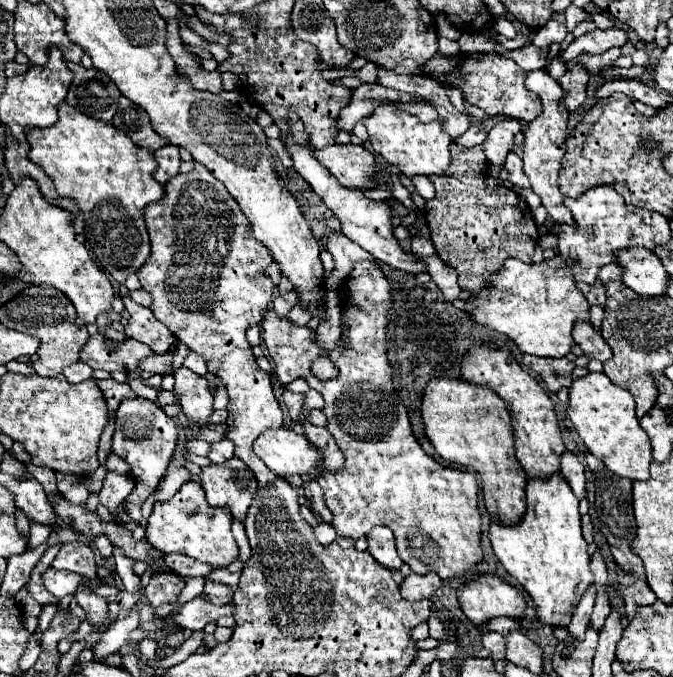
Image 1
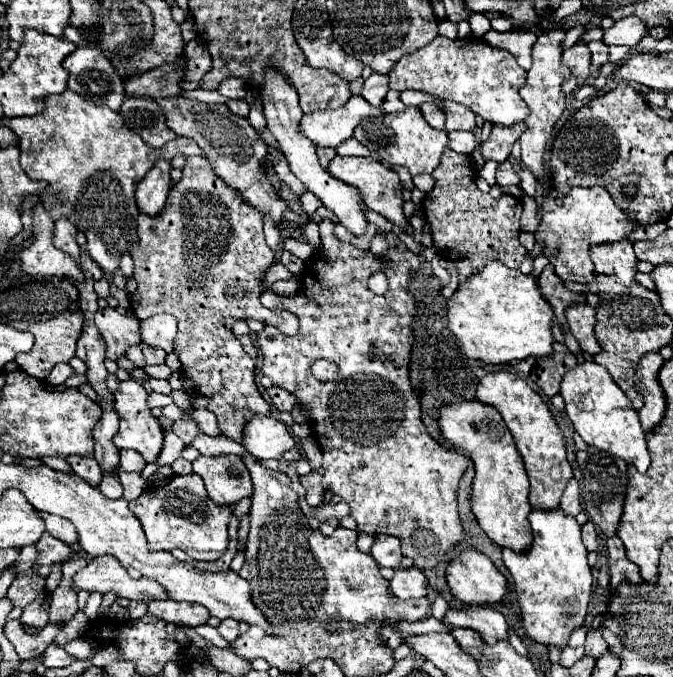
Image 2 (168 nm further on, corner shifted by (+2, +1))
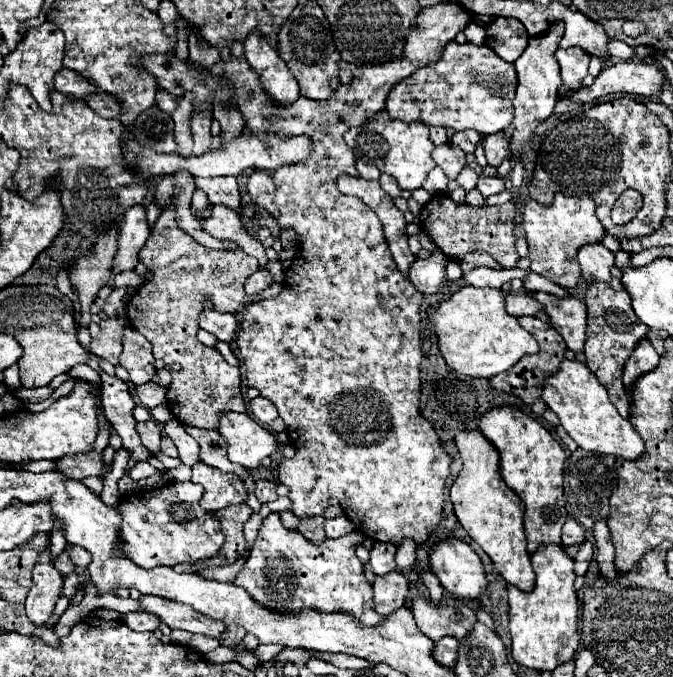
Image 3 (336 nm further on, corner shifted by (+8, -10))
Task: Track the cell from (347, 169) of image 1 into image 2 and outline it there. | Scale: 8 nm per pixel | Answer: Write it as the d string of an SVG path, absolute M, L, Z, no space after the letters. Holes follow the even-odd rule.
M336 155L330 165L328 165L330 173L338 179L338 181L344 181L346 185L352 185L360 191L364 203L378 211L382 217L386 217L388 221L392 221L396 227L400 227L402 231L406 229L408 221L404 217L404 211L402 211L402 203L404 203L404 197L402 197L402 187L400 187L400 179L398 175L390 169L390 167L384 167L380 161L374 161L370 157L340 157Z

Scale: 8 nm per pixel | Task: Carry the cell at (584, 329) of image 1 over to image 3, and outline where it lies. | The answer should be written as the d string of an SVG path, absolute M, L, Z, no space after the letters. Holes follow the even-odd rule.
M536 292L534 298L544 304L544 310L552 320L552 326L560 332L566 346L576 354L584 352L584 336L586 336L584 302L574 296L558 298L558 296L544 294L544 292Z

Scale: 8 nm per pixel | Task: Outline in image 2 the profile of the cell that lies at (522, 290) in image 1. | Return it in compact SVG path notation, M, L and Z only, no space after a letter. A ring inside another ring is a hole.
M490 261L480 273L470 275L448 299L448 329L462 343L470 359L486 365L510 363L530 355L552 353L552 307L538 289L538 279Z

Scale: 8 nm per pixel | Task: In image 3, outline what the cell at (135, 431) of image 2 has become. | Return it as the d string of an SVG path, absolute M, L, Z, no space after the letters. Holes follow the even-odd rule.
M104 372L100 376L102 376L100 396L102 396L102 410L106 414L106 420L114 426L114 430L122 438L122 448L130 452L132 460L148 460L150 452L140 442L140 436L136 432L136 420L132 416L136 404L130 396L128 384Z

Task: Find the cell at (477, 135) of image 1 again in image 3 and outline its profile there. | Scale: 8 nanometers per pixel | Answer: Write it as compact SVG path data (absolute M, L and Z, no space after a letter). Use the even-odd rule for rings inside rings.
M442 144L432 150L434 162L444 170L450 180L456 180L460 170L466 166L466 154L454 144Z

